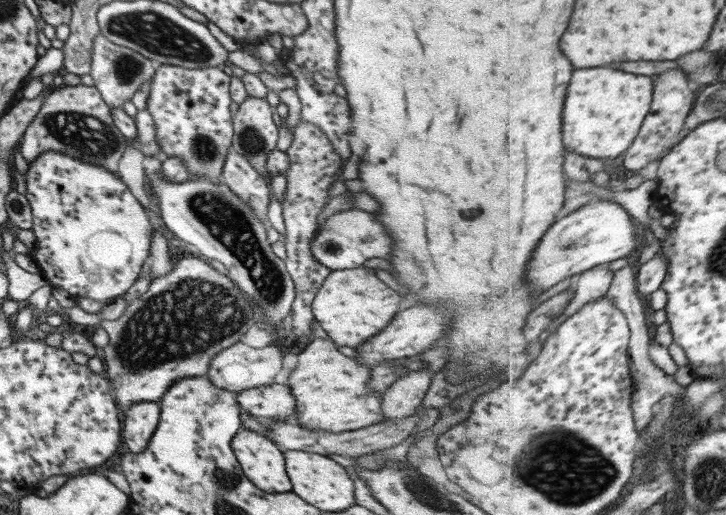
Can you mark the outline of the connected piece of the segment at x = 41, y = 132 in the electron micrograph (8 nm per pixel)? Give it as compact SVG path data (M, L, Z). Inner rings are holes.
M63 85L52 88L37 115L26 127L19 147L29 164L43 152L54 151L90 164L101 164L119 176L119 160L128 147L124 138L111 117L111 108L94 85Z

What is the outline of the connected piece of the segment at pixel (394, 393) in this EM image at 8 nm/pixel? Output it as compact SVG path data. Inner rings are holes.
M428 365L418 371L410 370L407 375L399 377L382 394L382 421L378 424L410 418L422 404L432 384L432 375Z

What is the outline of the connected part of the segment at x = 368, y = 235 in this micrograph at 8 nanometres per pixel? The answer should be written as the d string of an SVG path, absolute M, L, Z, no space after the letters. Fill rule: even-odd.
M356 208L341 210L329 216L311 242L314 258L332 270L354 269L391 258L390 250L394 246L392 236L384 228L384 223L374 214Z

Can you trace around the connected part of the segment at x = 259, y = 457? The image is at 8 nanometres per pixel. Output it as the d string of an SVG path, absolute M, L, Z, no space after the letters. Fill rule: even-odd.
M242 428L232 439L231 448L244 474L260 490L292 491L283 452L268 437Z

